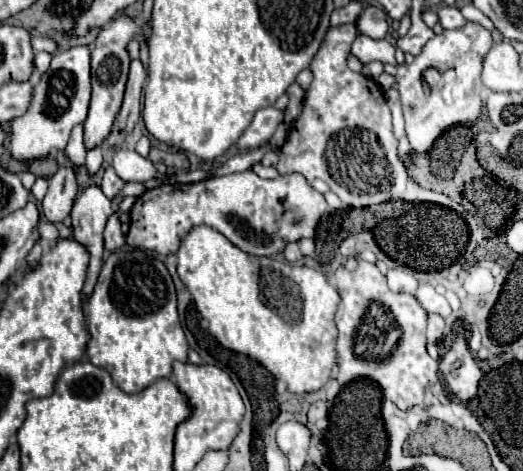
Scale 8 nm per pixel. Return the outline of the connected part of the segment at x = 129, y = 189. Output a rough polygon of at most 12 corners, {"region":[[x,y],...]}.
{"region":[[127,183],[112,199],[119,204],[125,197],[140,197],[142,183]]}

